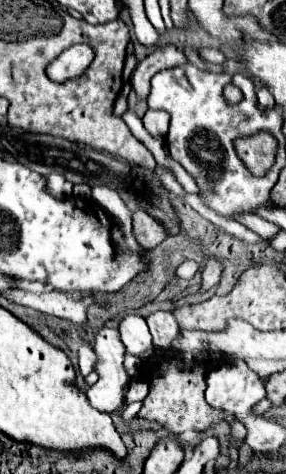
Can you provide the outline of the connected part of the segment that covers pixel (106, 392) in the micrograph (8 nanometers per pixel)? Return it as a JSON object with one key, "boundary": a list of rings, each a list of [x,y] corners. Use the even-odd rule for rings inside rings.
{"boundary":[[[108,327],[98,329],[94,335],[94,351],[100,361],[96,367],[100,379],[88,389],[86,395],[96,409],[112,413],[122,403],[122,389],[130,381],[122,365],[126,349],[120,341],[120,333]]]}

